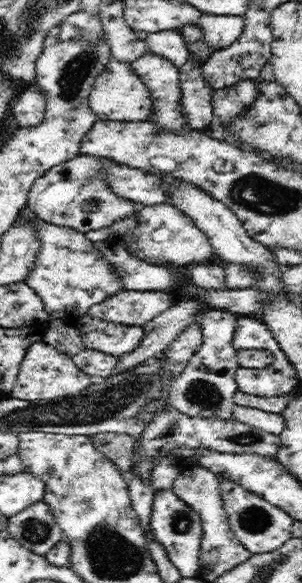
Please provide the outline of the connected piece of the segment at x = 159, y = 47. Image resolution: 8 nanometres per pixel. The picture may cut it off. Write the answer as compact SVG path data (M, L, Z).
M164 31L149 34L145 42L147 49L156 55L167 57L178 67L187 63L188 50L186 50L185 40L186 37L181 32Z

